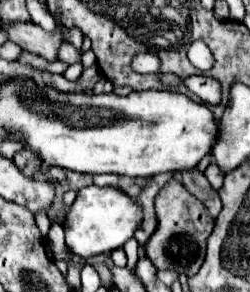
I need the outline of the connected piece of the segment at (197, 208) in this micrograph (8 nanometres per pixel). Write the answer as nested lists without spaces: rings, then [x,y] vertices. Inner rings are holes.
[[[169,178],[167,180],[167,184],[157,194],[155,210],[157,210],[159,226],[157,226],[155,234],[151,236],[151,240],[145,246],[147,258],[159,270],[171,266],[173,270],[185,272],[185,266],[187,266],[187,276],[195,274],[203,264],[205,240],[209,238],[215,220],[205,212],[203,204],[199,200],[195,200],[193,194],[189,194],[189,190],[183,186],[183,182],[179,178]]]

